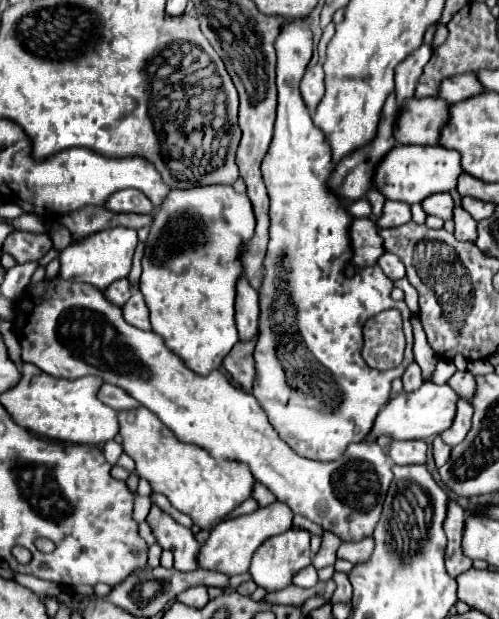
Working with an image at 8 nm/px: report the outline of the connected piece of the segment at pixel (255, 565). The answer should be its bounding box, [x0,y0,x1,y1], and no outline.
[250,530,312,592]

